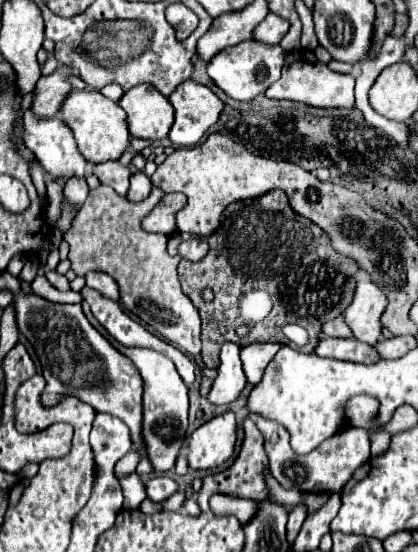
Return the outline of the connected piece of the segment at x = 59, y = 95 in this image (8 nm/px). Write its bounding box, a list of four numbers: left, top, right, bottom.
[31,66,73,118]

